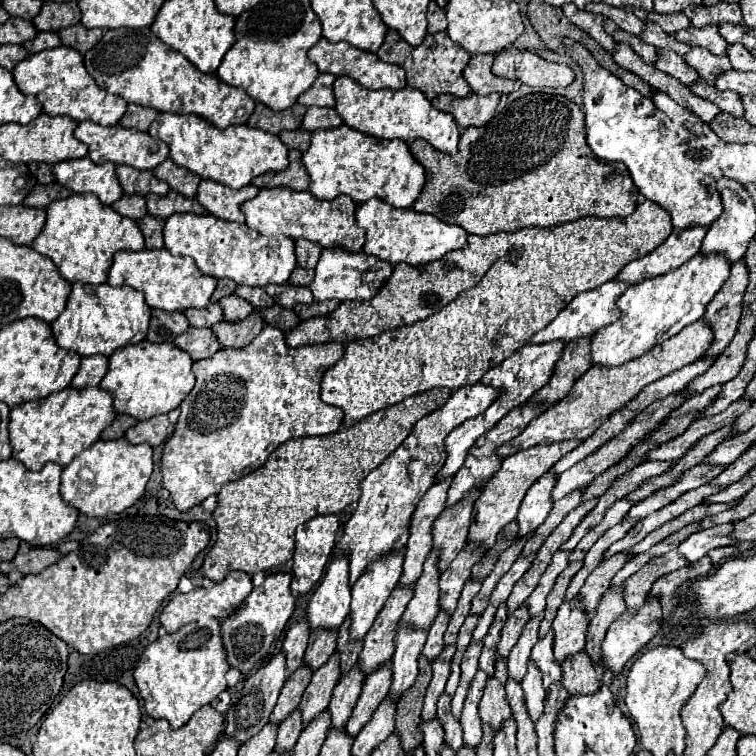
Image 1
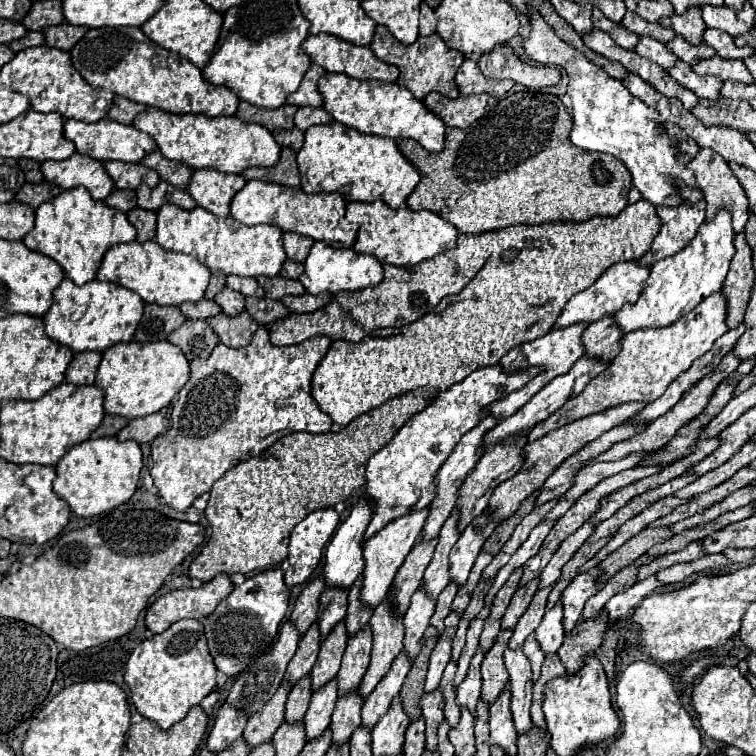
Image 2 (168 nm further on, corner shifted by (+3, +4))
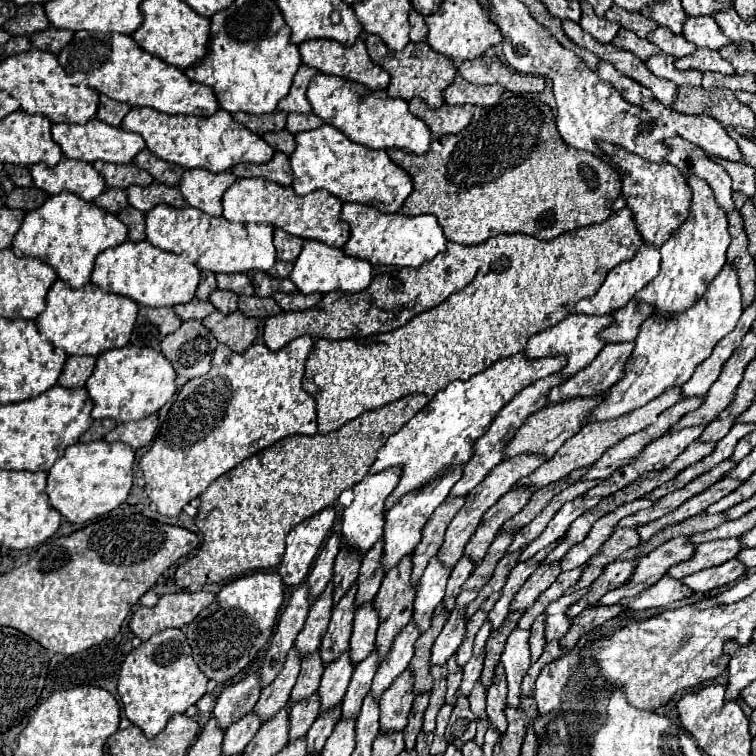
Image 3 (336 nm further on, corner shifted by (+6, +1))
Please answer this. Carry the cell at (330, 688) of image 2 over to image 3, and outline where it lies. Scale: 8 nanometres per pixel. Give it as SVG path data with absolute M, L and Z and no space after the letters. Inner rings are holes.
M344 651L332 663L328 663L328 667L324 669L324 675L322 675L320 689L318 689L322 711L326 711L326 709L330 709L330 707L334 707L342 701L344 691L348 689L352 671L354 671L354 665L352 665L352 659L350 659L348 651Z

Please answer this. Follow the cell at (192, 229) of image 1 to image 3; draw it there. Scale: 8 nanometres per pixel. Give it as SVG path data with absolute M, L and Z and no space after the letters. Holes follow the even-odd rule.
M156 205L146 213L146 239L170 253L186 253L198 269L208 269L212 273L230 273L244 271L270 271L276 261L276 251L272 243L272 225L264 223L230 223L224 217L210 217L208 213L194 207L170 207Z

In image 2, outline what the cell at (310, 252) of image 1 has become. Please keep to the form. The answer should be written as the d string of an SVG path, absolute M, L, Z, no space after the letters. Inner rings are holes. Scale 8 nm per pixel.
M285 232L283 234L283 244L285 244L287 258L293 260L293 262L305 262L313 242L315 240L307 238L307 236L301 236L301 234L295 234L295 232Z

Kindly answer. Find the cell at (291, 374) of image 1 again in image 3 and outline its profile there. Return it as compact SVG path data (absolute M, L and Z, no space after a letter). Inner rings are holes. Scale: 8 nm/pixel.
M302 335L284 345L280 351L270 351L266 345L252 345L244 353L234 353L226 345L216 347L212 369L208 371L208 375L196 377L180 389L152 447L144 453L144 457L138 463L146 481L144 491L150 497L150 501L158 507L160 515L178 517L182 507L196 499L198 495L202 495L202 491L214 479L234 469L238 463L258 453L260 449L270 447L278 439L296 433L298 435L318 433L316 401L302 389L304 363L312 351L312 345L314 345L312 337Z

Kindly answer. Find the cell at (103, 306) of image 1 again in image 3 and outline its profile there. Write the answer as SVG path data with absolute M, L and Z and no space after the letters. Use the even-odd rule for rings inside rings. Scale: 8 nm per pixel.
M56 281L46 295L46 309L38 315L38 331L58 349L68 355L100 355L114 347L124 347L130 339L138 305L116 293L104 293L102 287L86 283L80 289L72 289L64 281Z

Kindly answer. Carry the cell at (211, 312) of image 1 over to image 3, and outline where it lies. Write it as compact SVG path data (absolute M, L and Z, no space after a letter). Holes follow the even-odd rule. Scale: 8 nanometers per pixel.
M192 299L192 301L188 301L188 303L176 305L174 311L176 311L176 315L178 315L182 321L190 321L190 319L202 321L206 315L210 315L210 313L214 311L214 305L212 305L210 301Z

